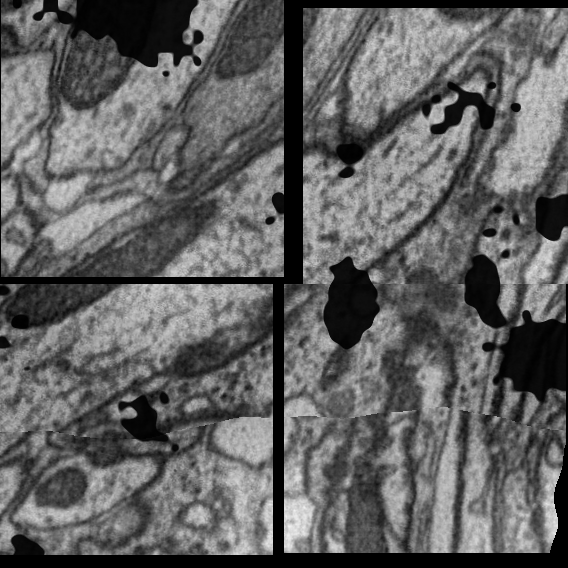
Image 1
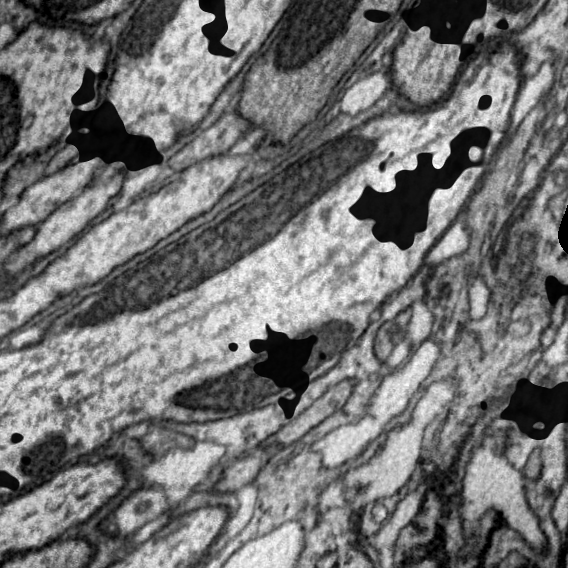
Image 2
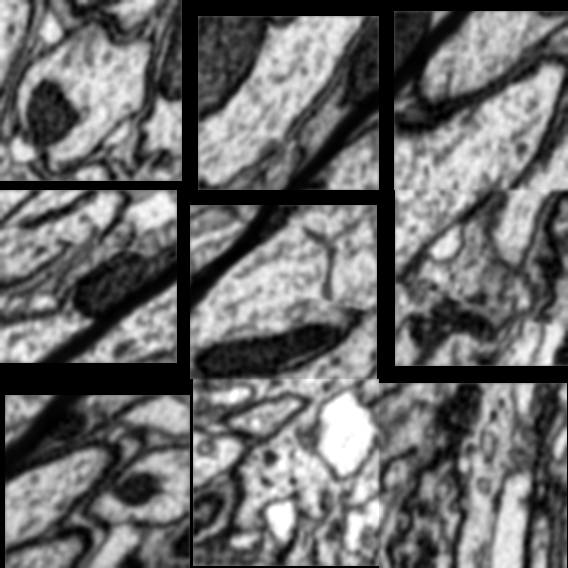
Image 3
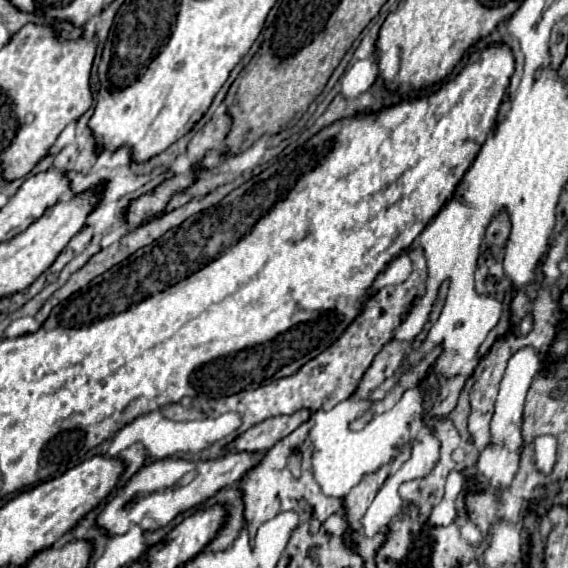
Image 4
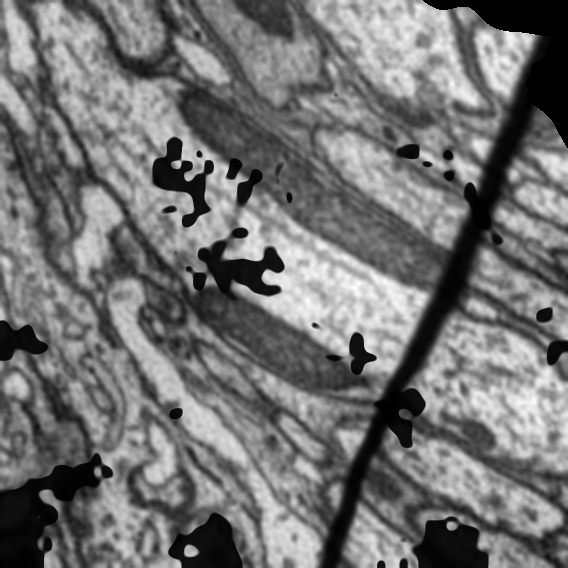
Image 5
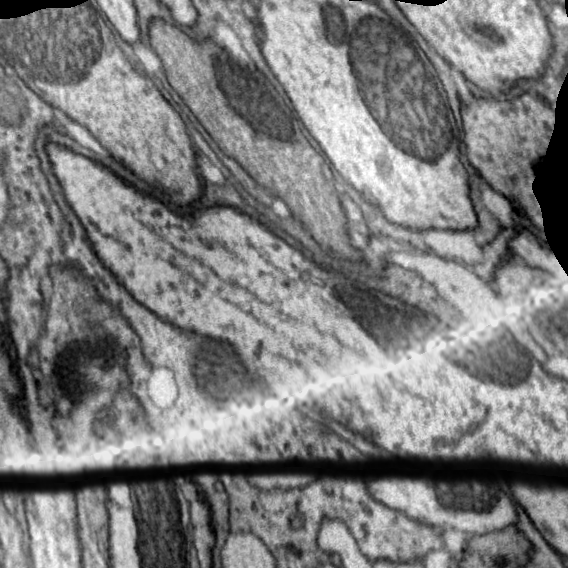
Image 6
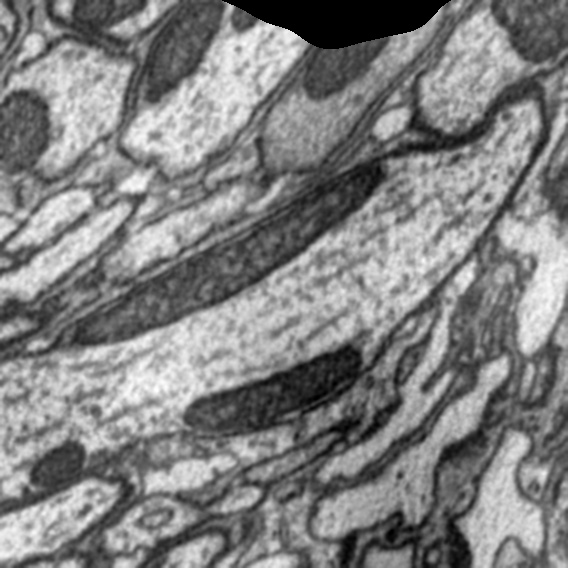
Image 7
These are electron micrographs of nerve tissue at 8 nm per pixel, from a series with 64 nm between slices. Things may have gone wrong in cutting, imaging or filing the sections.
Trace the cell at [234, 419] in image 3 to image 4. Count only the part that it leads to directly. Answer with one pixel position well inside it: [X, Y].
[263, 436]

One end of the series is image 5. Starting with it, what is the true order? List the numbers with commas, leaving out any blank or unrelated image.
5, 2, 7, 4, 3, 1, 6

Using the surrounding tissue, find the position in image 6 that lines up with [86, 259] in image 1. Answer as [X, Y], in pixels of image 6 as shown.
[435, 314]

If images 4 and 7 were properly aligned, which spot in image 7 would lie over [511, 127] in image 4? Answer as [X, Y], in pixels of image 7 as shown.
[531, 194]

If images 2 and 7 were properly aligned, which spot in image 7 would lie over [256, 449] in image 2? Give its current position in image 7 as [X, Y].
[272, 466]

